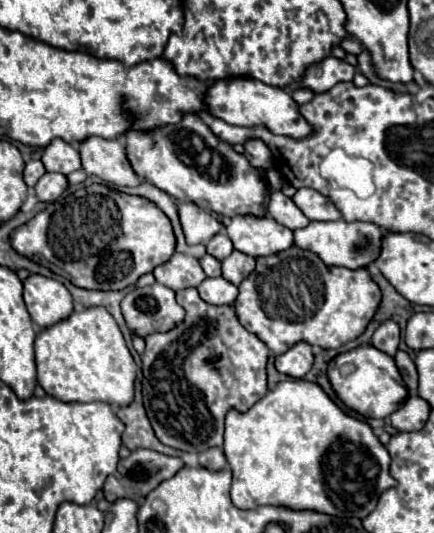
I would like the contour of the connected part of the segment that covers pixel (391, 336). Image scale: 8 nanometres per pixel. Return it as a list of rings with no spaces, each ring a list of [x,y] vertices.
[[[385,320],[373,334],[371,338],[371,344],[389,354],[389,356],[395,356],[397,352],[397,346],[399,346],[399,326],[393,322],[393,320]]]

